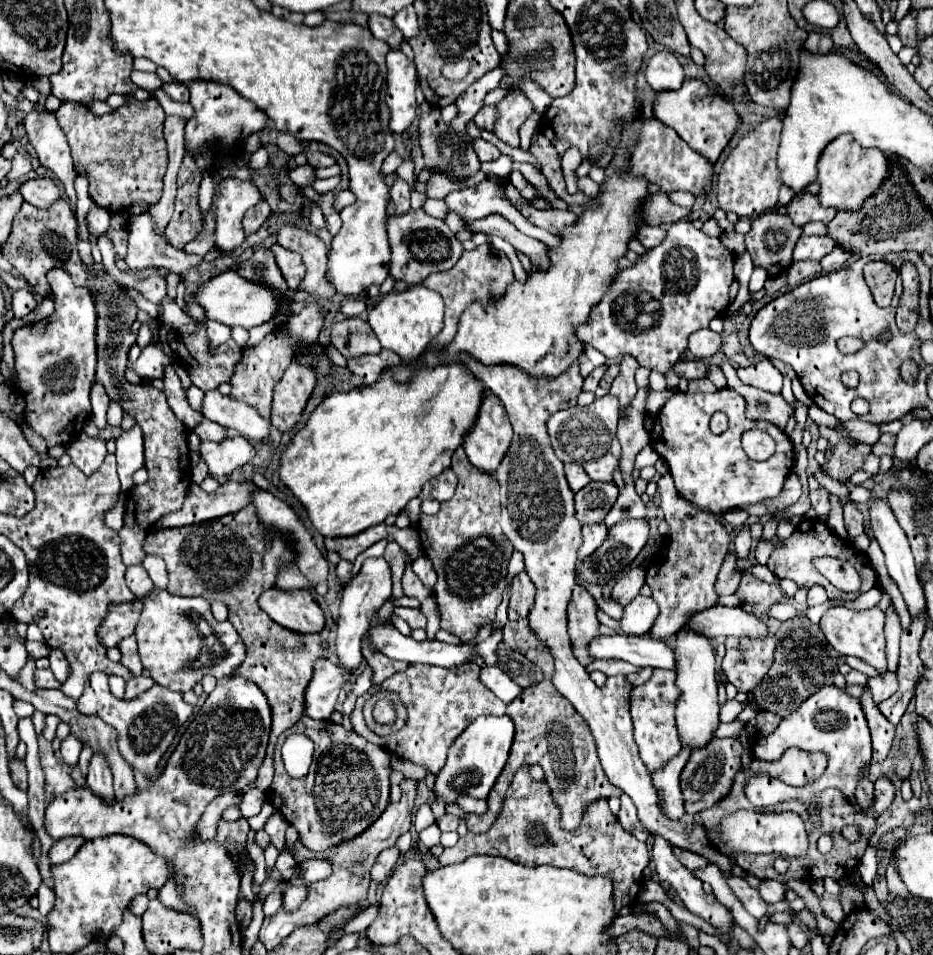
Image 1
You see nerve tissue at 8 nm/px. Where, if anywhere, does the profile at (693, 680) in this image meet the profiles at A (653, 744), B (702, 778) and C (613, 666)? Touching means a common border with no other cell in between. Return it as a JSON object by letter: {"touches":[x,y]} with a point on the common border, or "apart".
{"A":{"touches":[674,708]},"B":{"touches":[705,745]},"C":"apart"}

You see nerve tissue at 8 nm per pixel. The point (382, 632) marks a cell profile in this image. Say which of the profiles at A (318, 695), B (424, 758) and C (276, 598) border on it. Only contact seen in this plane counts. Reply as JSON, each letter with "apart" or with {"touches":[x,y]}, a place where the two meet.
{"A":"apart","B":{"touches":[440,666]},"C":"apart"}

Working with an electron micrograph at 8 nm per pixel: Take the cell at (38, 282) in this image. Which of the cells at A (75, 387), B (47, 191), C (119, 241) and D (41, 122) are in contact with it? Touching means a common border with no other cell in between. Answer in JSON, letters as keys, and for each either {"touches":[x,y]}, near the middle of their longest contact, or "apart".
{"A":{"touches":[66,271]},"B":{"touches":[39,207]},"C":"apart","D":{"touches":[71,207]}}

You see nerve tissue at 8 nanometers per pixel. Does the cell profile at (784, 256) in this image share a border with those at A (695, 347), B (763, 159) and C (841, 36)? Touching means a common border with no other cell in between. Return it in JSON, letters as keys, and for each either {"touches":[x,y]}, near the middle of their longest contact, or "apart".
{"A":"apart","B":{"touches":[762,212]},"C":"apart"}

